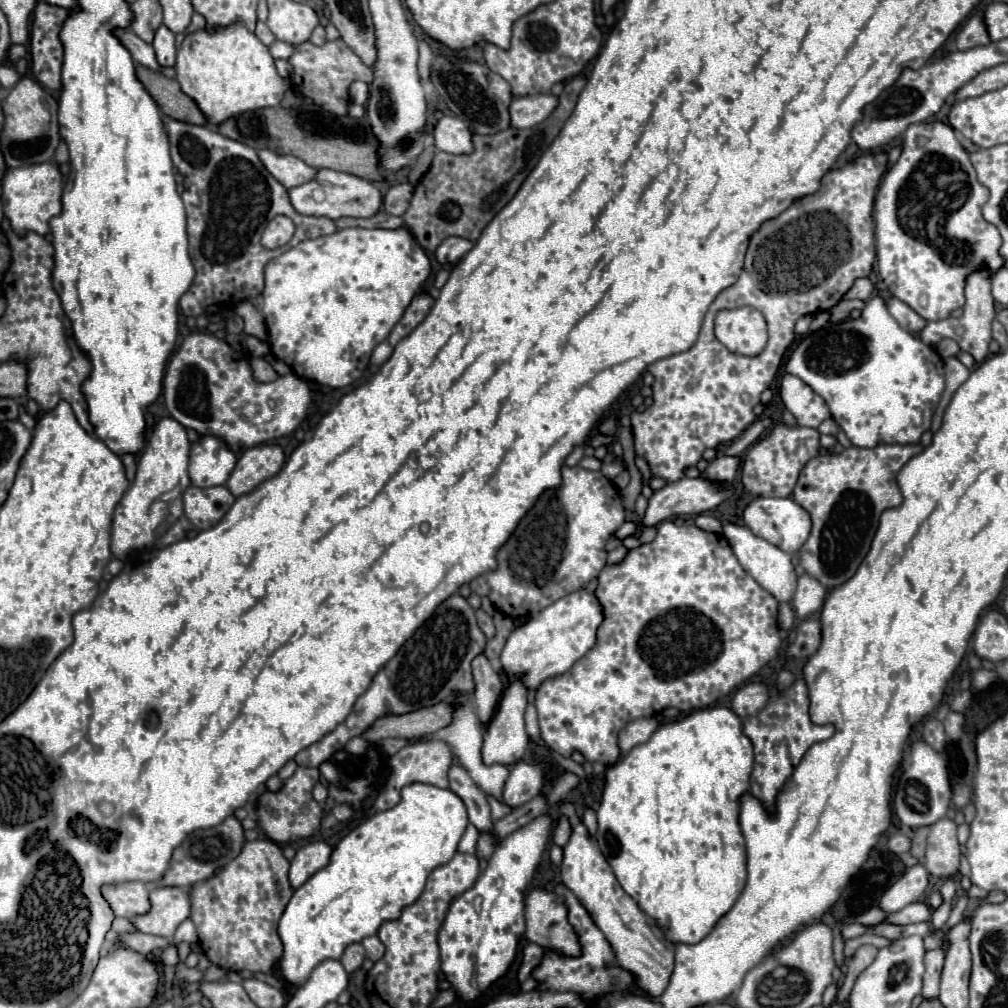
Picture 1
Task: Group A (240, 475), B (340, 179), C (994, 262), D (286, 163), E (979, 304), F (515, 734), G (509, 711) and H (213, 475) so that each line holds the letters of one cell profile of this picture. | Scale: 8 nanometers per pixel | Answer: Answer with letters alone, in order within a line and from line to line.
A
B
C
D
E
F G
H

